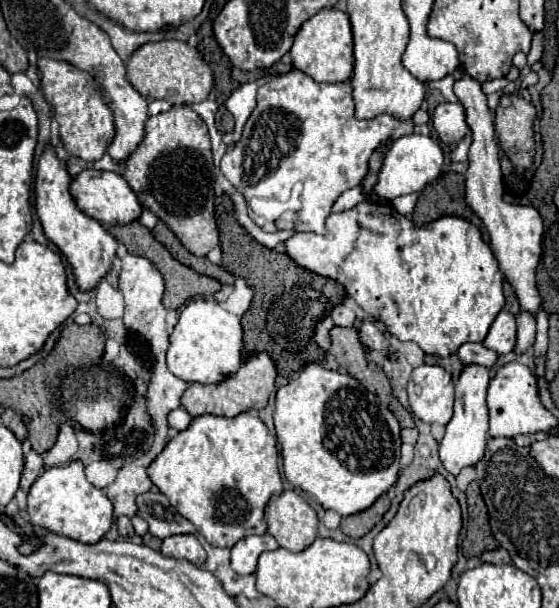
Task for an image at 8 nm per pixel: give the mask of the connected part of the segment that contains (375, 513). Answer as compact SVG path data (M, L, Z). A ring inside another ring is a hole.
M382 494L370 508L356 512L352 516L344 516L340 522L340 530L350 538L362 538L368 530L372 530L374 524L380 522L388 506L390 506L390 498L388 494Z

